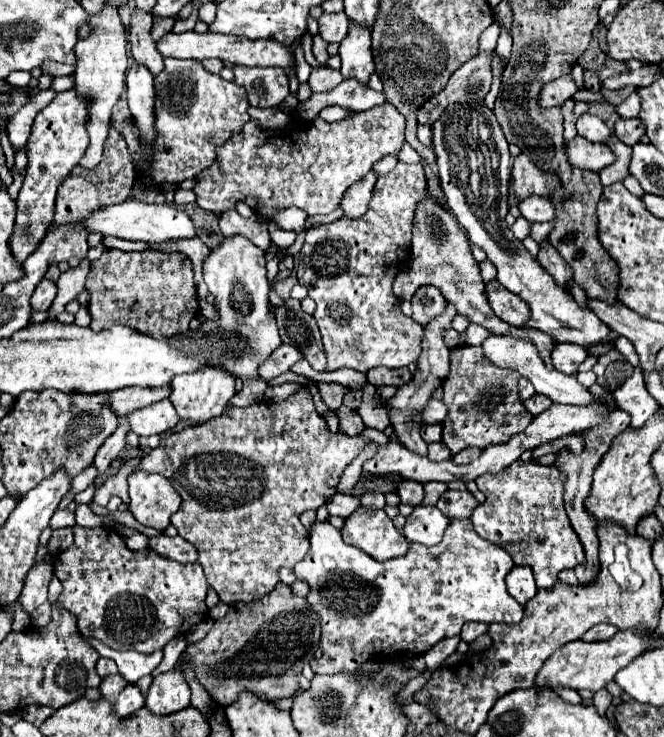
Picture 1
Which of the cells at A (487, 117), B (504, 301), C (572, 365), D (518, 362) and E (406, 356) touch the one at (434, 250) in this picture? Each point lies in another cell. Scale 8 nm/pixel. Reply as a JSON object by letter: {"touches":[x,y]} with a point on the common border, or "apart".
{"A":{"touches":[458,223]},"B":{"touches":[496,314]},"C":{"touches":[551,353]},"D":{"touches":[527,340]},"E":{"touches":[413,219]}}

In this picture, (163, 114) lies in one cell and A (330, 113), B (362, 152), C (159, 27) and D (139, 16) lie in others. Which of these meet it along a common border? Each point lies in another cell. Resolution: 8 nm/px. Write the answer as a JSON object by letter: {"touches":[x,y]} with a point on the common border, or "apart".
{"A":"apart","B":{"touches":[221,145]},"C":"apart","D":{"touches":[162,68]}}

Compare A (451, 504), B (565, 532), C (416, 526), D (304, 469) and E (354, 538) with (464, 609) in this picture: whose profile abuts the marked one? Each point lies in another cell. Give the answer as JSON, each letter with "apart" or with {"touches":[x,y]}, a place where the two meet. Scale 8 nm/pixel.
{"A":{"touches":[460,518]},"B":{"touches":[491,541]},"C":{"touches":[434,544]},"D":{"touches":[305,554]},"E":{"touches":[367,552]}}

